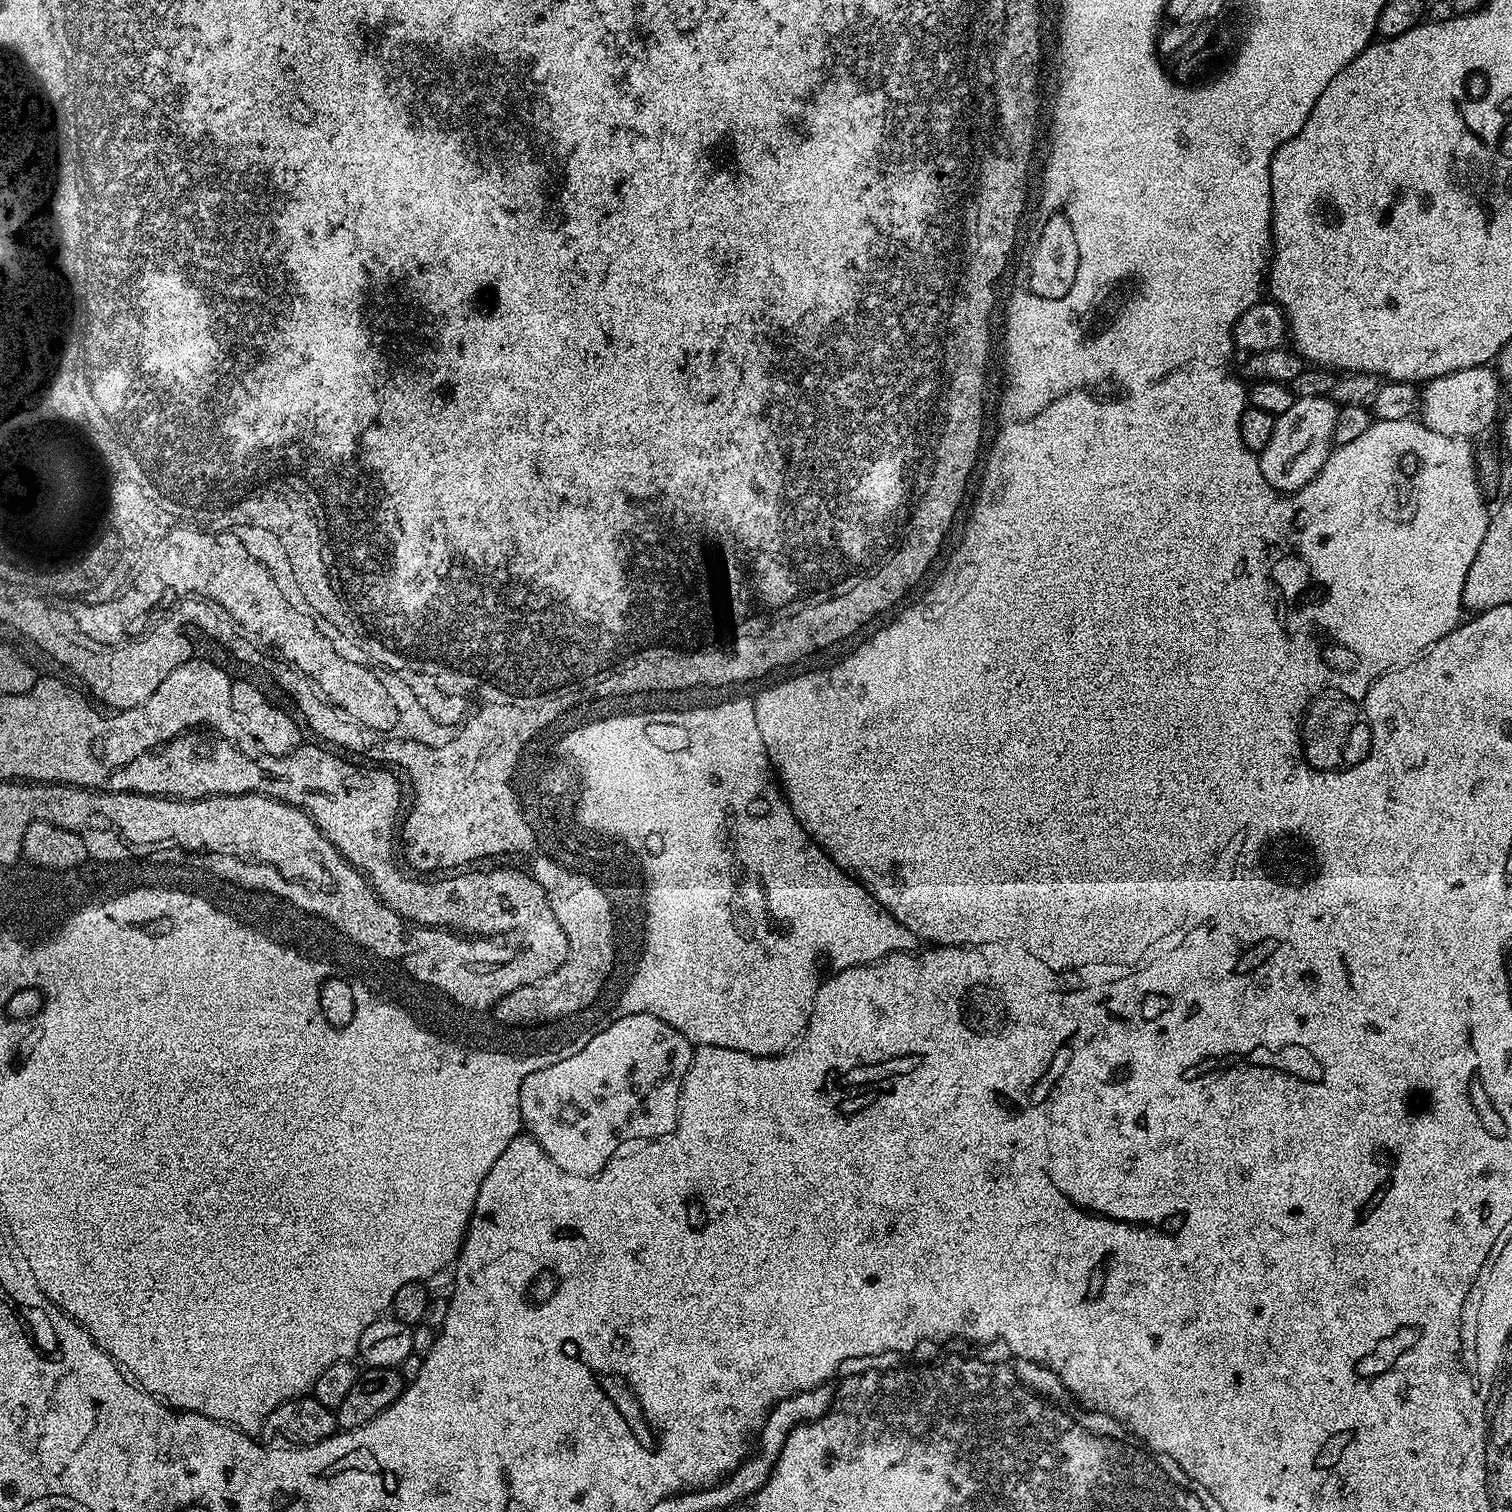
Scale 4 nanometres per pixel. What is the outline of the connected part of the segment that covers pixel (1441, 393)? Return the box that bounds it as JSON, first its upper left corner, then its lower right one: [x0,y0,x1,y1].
[1418,366,1502,438]

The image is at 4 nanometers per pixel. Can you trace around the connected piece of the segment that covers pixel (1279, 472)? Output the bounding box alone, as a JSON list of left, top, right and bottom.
[1258,396,1338,494]

